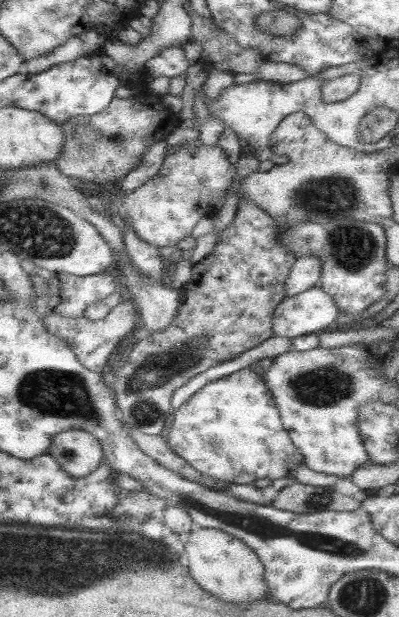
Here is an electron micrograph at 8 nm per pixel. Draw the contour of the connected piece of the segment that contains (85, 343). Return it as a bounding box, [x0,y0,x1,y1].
[43,295,139,373]

